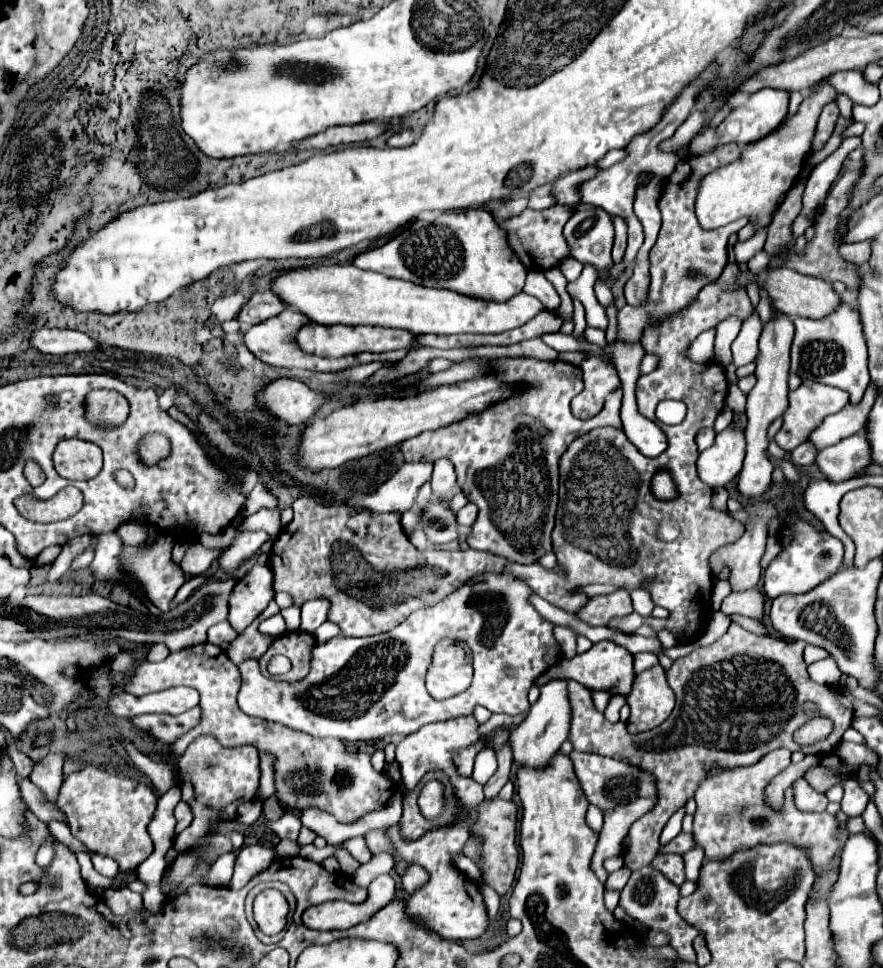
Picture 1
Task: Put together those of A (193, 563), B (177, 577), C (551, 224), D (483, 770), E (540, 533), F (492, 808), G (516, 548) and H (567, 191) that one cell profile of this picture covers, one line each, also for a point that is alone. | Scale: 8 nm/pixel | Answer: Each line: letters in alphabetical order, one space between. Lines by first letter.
A
B
C
D
E G
F
H

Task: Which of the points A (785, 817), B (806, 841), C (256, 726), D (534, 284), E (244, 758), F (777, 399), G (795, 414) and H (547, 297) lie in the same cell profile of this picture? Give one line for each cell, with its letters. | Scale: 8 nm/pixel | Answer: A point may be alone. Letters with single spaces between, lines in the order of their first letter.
A B
C
D H
E
F
G

